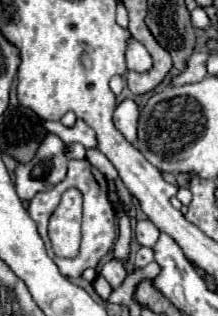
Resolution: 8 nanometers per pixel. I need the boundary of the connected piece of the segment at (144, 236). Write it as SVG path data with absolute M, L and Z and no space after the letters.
M149 219L137 222L137 225L135 226L135 238L141 246L149 246L149 248L153 248L159 236L159 229Z

